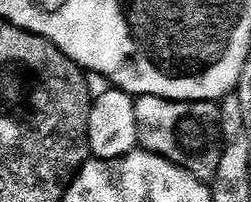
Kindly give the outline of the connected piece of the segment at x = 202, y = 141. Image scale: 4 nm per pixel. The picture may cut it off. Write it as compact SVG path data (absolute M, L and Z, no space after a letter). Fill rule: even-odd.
M150 94L138 97L135 101L135 120L137 121L137 141L140 149L148 150L151 154L157 154L160 158L166 158L167 161L173 162L176 166L181 166L185 170L188 170L190 174L194 174L196 178L202 180L212 180L217 176L217 169L221 163L221 156L223 153L222 143L219 141L219 134L217 138L217 109L218 107L211 102L169 102L165 98L156 98ZM193 133L189 138L189 154L185 154L185 134Z

